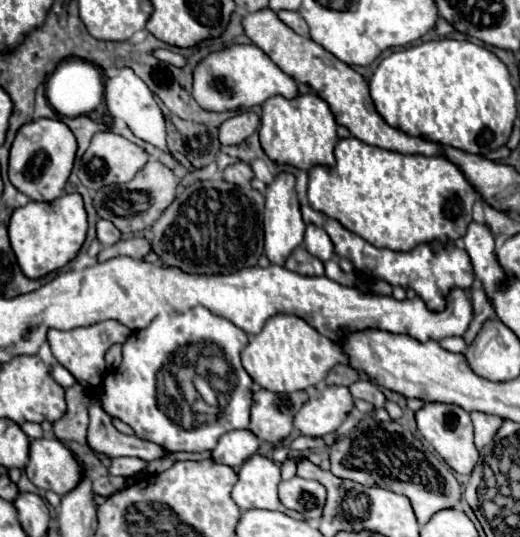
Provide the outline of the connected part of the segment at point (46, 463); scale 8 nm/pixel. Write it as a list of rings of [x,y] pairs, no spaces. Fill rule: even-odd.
[[[40,437],[30,441],[26,475],[38,489],[54,491],[62,497],[78,485],[82,477],[82,465],[56,437]]]

